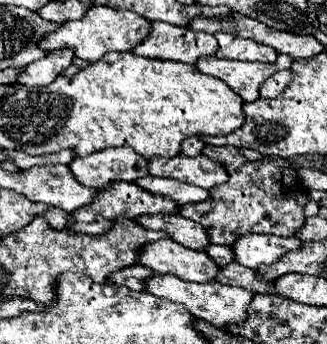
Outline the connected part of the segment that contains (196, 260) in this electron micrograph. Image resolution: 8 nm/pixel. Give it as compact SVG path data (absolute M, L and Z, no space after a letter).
M163 238L149 242L139 250L139 264L155 274L175 274L191 282L211 282L219 266L205 254Z

